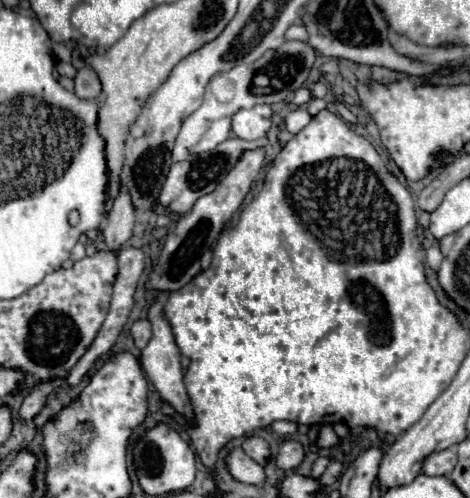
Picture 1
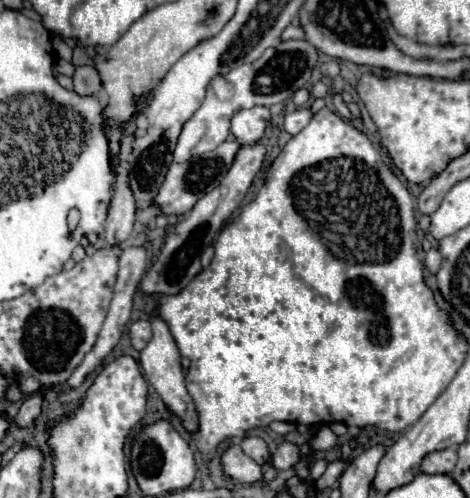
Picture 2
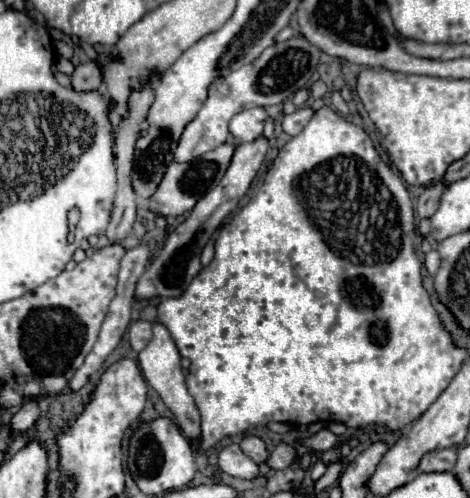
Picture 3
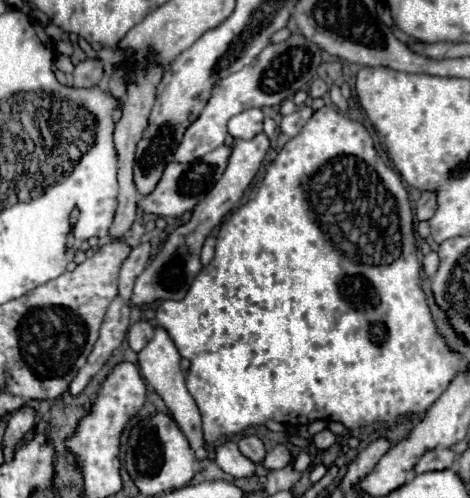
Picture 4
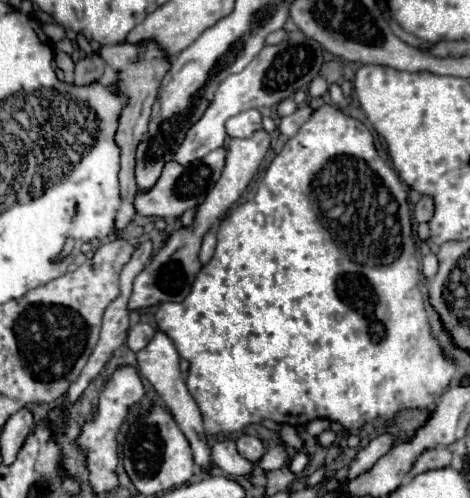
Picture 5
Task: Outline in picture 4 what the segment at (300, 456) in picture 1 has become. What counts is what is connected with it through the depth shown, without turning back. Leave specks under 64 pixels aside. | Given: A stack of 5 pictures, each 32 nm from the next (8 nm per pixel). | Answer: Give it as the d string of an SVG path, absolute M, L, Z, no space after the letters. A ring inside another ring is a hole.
M278 444L276 448L272 448L266 458L262 460L262 466L268 468L268 470L278 470L278 468L284 468L292 462L292 456L290 456L290 450L284 446L284 444Z

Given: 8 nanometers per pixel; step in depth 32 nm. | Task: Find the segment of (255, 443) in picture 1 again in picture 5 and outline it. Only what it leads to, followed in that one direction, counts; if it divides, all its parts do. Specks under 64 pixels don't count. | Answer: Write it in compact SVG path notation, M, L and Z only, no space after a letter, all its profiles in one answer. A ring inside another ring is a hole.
M240 436L238 440L236 440L236 448L238 448L238 452L246 458L246 460L250 460L250 462L258 462L262 456L264 456L264 446L262 446L262 442L256 438L256 436Z

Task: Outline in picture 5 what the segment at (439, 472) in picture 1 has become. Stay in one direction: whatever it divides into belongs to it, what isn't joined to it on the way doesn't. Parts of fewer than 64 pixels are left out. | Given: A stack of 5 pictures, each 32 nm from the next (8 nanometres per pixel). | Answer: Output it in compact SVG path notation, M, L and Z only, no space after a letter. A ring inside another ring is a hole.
M430 448L430 450L424 450L416 462L412 464L412 470L410 470L410 476L416 476L416 474L422 474L426 470L434 470L434 468L444 468L448 466L452 460L452 452L446 450L446 448Z

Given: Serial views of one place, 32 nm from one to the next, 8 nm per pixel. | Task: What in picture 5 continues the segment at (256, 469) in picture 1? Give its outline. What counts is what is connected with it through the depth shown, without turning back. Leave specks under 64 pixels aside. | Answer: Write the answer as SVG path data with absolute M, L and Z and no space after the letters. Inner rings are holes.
M218 440L212 446L212 458L214 458L214 464L230 476L244 476L252 470L252 464L238 454L232 440Z

